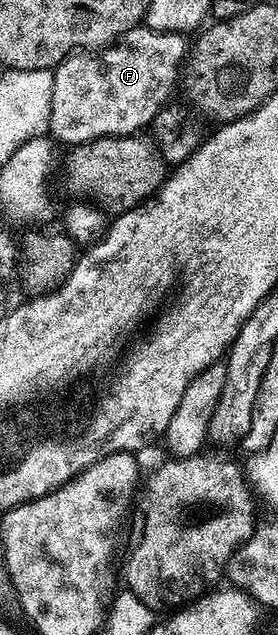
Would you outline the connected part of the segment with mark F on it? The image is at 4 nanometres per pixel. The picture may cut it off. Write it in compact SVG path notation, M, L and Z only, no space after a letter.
M142 24L117 39L112 46L96 52L77 52L64 58L53 73L51 92L51 114L48 133L58 143L66 147L82 146L84 142L94 142L96 138L115 138L126 134L137 134L152 123L153 118L174 96L173 85L181 74L181 65L187 62L185 34L172 34L150 30Z

